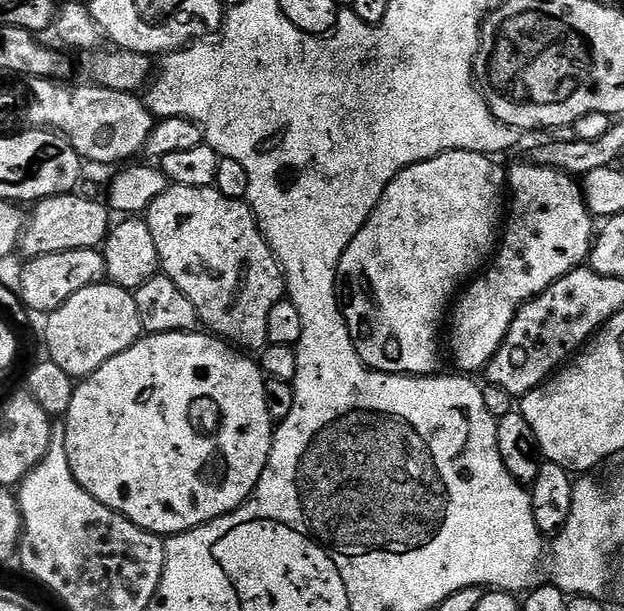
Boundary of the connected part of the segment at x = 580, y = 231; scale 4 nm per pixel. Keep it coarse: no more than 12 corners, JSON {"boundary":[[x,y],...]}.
{"boundary":[[508,168],[503,238],[460,292],[447,347],[484,372],[518,309],[595,242],[582,184]]}

